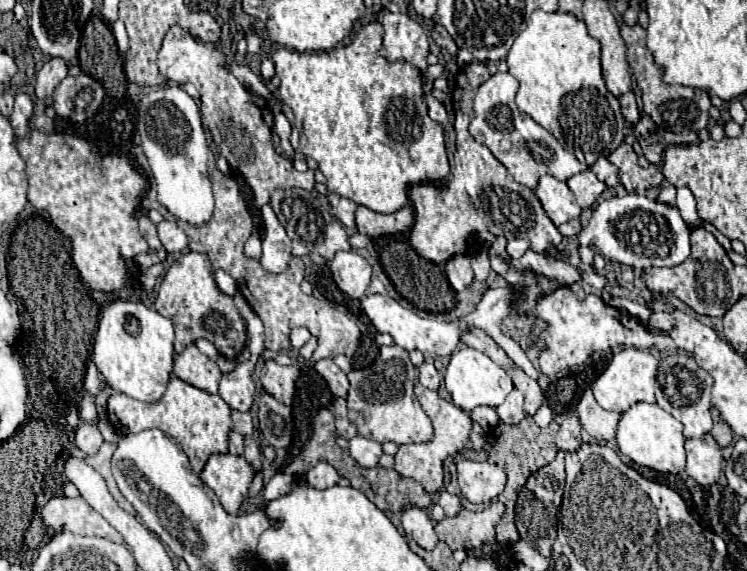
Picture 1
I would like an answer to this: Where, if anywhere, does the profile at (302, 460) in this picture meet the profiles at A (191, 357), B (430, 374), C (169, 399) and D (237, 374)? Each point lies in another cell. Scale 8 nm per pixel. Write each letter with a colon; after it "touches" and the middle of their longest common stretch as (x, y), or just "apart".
A: apart
B: apart
C: apart
D: apart

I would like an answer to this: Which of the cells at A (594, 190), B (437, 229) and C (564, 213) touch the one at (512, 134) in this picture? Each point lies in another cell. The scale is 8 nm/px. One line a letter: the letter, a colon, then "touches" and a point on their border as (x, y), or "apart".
A: touches (576, 174)
B: touches (487, 146)
C: touches (551, 176)

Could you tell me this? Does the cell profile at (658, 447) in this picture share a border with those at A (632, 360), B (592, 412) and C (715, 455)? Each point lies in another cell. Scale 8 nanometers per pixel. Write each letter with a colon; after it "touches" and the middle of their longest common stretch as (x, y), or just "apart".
A: touches (638, 402)
B: touches (617, 426)
C: touches (685, 454)

